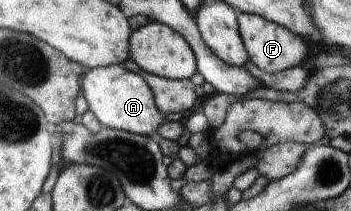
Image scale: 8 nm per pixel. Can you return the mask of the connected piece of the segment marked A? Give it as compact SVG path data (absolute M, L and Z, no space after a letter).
M122 65L91 68L84 77L82 93L89 105L89 111L97 117L102 126L128 131L134 134L156 138L157 129L165 121L175 122L181 117L175 113L165 115L157 109L154 95L145 79Z

